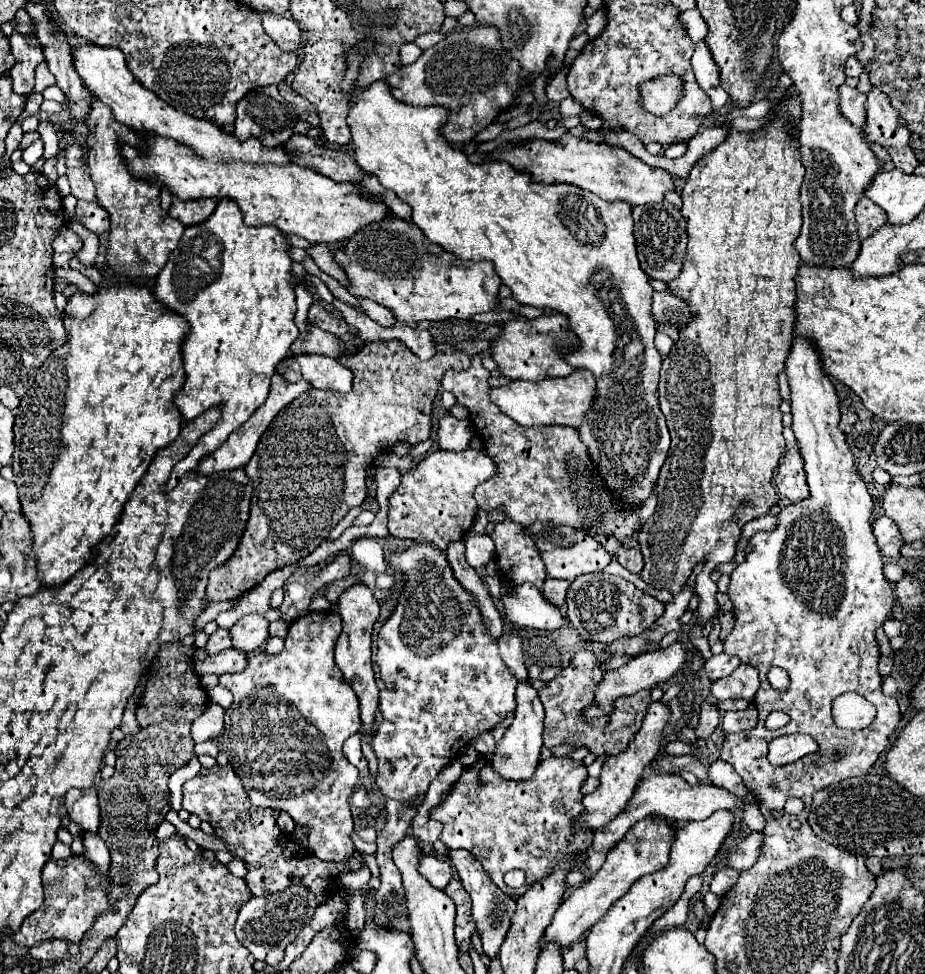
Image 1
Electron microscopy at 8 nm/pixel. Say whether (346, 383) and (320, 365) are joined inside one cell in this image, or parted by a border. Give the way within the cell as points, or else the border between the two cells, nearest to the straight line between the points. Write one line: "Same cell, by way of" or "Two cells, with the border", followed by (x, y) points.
Same cell, by way of (332, 374)

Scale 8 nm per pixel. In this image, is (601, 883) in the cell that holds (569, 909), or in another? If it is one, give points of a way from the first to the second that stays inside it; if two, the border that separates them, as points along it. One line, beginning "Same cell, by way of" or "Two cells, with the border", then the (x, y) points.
Same cell, by way of (589, 900)

